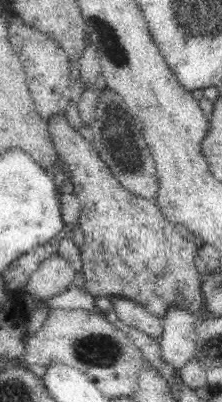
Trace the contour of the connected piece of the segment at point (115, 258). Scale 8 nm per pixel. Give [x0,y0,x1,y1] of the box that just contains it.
[47,114,204,318]

